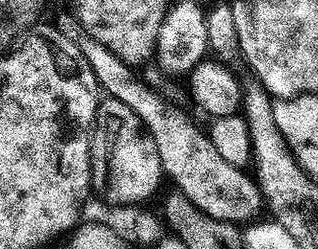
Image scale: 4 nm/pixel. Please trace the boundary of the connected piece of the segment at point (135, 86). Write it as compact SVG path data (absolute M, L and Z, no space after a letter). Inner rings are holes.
M75 20L62 21L56 29L78 48L84 59L88 59L88 67L92 67L92 75L96 75L99 90L107 97L120 99L124 107L132 107L135 115L142 120L142 128L156 143L162 172L169 180L170 177L174 180L173 188L177 192L184 194L204 215L217 221L241 226L259 216L257 213L264 209L264 198L257 180L251 174L249 177L245 168L221 158L220 151L212 147L209 132L203 126L201 129L180 106L165 101L156 90L149 89L140 78L134 77L135 70L131 66L125 65L106 47L87 36Z

